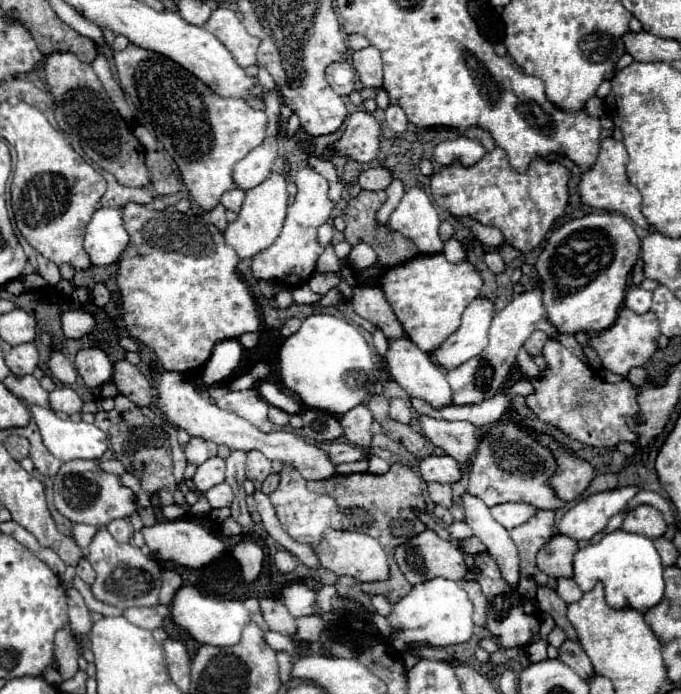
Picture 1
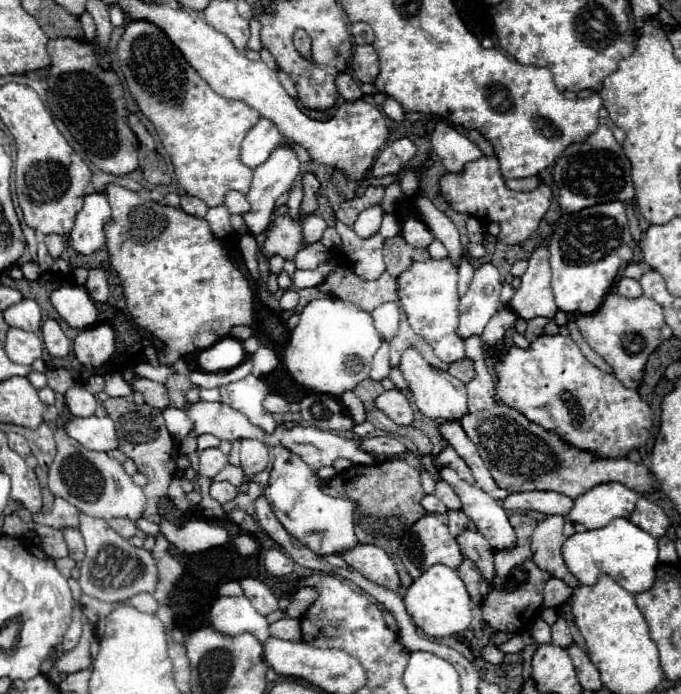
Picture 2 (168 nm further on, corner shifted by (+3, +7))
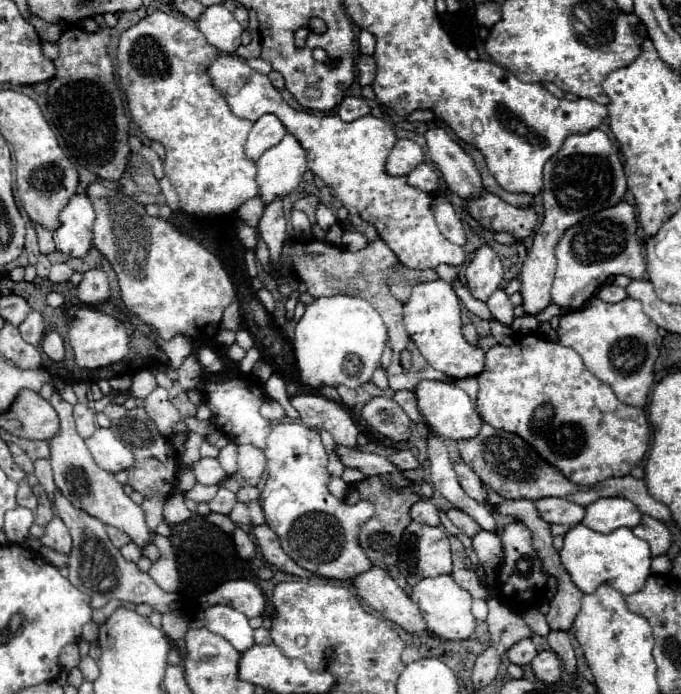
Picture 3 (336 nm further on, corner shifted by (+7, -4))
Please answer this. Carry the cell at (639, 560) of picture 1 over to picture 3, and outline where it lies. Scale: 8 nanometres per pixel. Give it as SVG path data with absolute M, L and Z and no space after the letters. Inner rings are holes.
M584 525L572 527L564 535L564 547L560 551L560 559L564 569L568 571L572 583L582 591L582 593L592 593L596 591L598 585L606 583L618 589L622 595L632 595L640 591L650 577L650 563L652 563L652 553L646 541L638 539L632 529L616 529L612 533L596 533Z

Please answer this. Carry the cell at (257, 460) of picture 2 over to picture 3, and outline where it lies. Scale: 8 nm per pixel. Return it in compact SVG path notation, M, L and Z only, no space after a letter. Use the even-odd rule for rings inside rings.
M252 445L238 447L238 471L236 477L242 485L258 485L266 467L264 453Z

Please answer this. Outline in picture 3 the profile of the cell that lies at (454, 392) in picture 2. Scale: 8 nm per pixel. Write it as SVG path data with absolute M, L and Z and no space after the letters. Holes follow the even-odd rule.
M420 381L414 389L418 399L418 411L424 417L424 421L432 427L434 433L442 435L444 439L470 439L480 431L480 415L476 411L476 405L470 401L470 397L456 387L454 383L444 381Z

